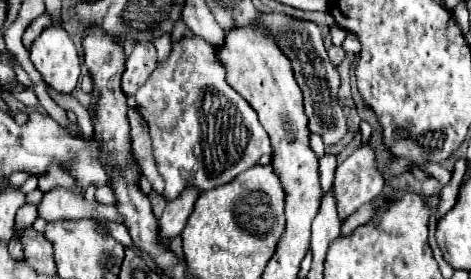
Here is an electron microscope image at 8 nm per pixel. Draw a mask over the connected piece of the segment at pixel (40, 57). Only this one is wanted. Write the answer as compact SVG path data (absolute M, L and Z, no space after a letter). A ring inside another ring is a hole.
M60 25L46 27L30 47L30 59L44 81L58 93L72 93L80 77L80 59Z

